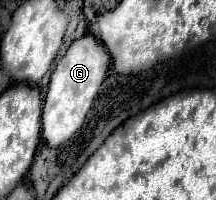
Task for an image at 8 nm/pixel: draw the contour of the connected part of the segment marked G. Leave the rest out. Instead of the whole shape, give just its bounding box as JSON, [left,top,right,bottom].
[42,33,110,147]

